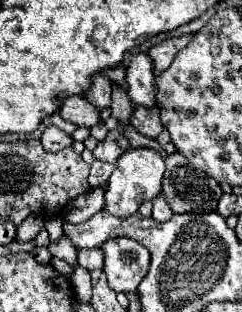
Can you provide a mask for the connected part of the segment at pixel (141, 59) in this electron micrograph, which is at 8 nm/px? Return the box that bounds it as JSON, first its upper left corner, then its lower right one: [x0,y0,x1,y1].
[125,53,157,107]

